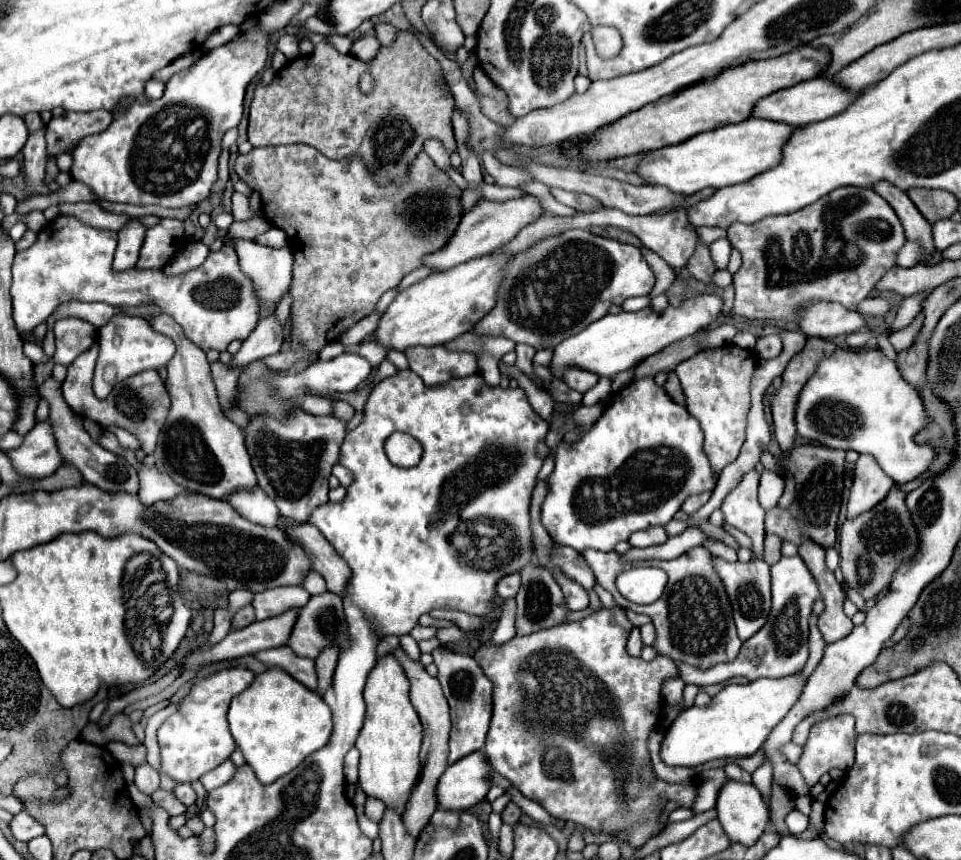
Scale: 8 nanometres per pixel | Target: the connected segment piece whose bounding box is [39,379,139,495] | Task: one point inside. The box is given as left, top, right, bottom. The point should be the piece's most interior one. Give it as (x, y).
(100, 467)

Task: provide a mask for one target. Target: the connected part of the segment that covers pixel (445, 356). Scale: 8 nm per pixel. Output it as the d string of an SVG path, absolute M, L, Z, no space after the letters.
M435 345L429 351L413 347L405 351L411 371L415 371L427 387L445 385L451 379L469 377L479 371L477 357L465 351L453 351L445 345Z

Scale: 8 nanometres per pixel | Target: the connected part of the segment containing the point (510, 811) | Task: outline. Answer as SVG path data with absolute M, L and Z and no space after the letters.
M509 803L507 807L505 807L505 811L501 813L501 819L505 821L505 823L511 823L511 825L515 825L515 823L519 823L519 819L523 817L523 811L515 805L515 803Z

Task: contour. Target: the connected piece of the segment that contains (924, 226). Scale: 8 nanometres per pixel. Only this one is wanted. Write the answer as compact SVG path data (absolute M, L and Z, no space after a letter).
M877 181L873 185L873 191L879 193L893 209L895 213L899 215L903 227L905 227L905 235L907 239L913 239L913 241L921 241L923 249L925 249L925 255L923 259L931 257L931 253L935 251L933 247L933 241L931 241L931 223L917 211L917 207L913 205L913 201L907 197L905 191L901 191L899 187L895 187L893 183L889 181Z

